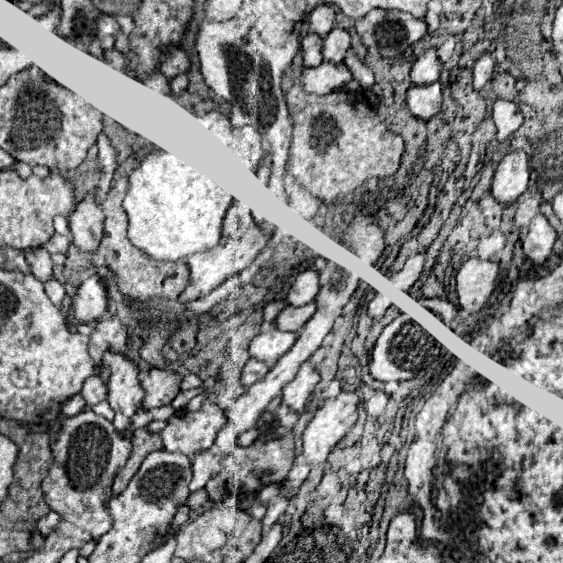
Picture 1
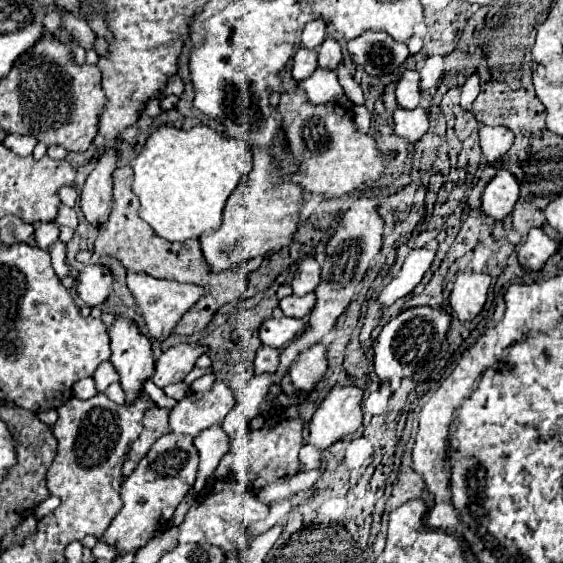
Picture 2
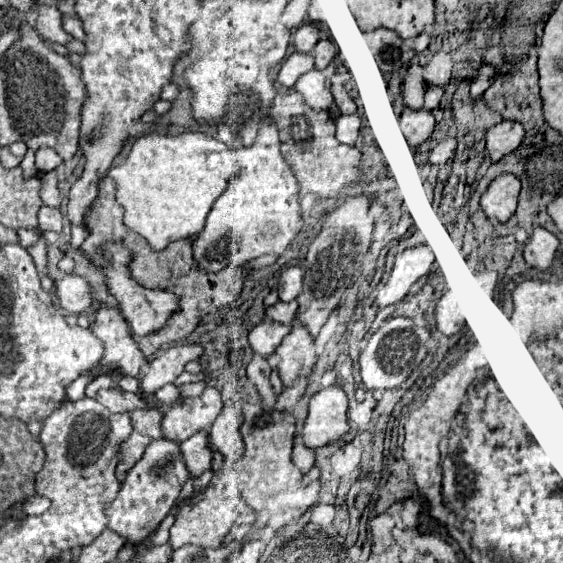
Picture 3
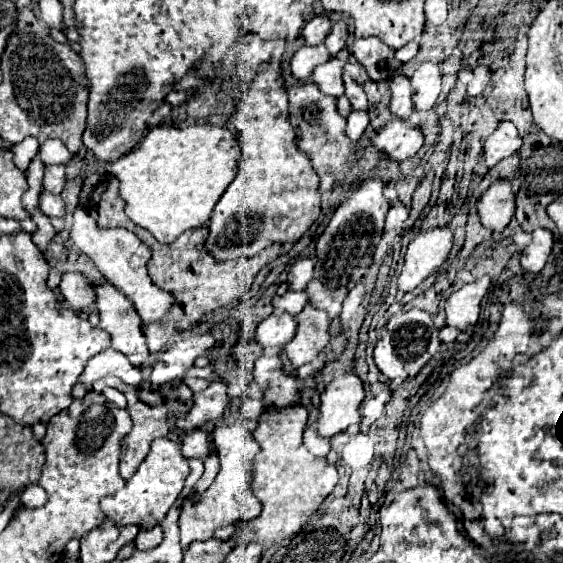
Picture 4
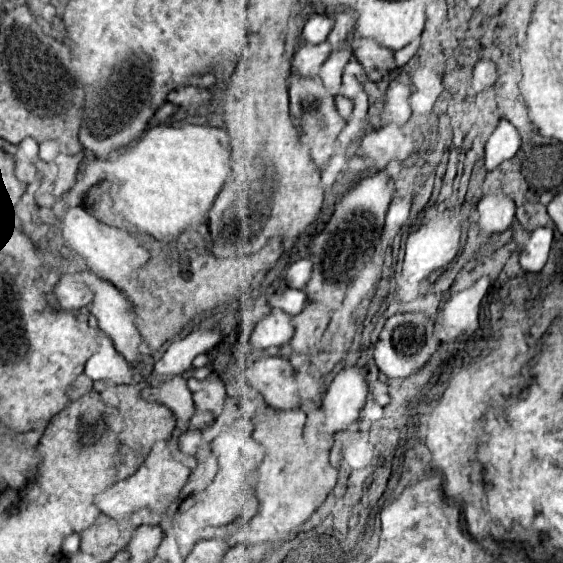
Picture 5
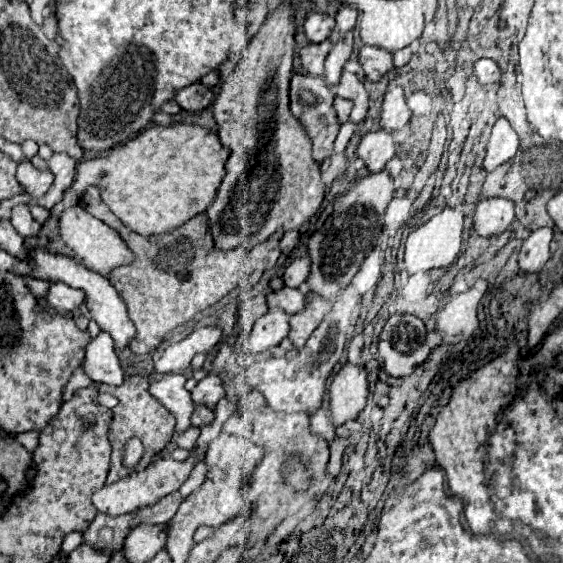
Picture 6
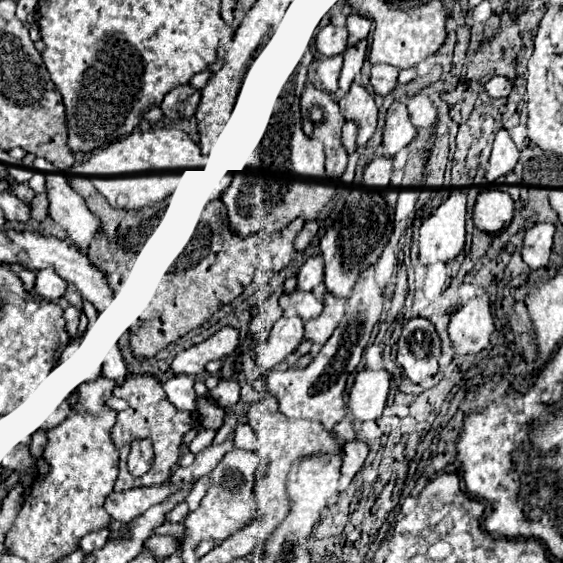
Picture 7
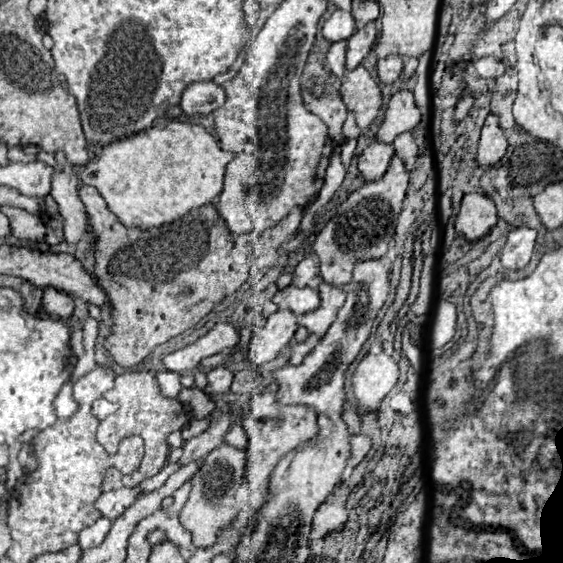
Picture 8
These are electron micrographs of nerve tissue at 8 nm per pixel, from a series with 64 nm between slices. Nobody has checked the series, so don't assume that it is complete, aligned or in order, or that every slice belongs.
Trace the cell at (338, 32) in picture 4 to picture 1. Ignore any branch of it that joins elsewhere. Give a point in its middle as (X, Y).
(335, 45)

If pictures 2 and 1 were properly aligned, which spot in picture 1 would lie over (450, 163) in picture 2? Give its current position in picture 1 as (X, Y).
(460, 148)

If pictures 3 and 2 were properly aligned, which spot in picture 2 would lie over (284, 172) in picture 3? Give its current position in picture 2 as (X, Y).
(296, 164)

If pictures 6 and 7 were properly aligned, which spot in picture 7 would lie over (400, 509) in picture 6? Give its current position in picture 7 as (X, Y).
(417, 514)

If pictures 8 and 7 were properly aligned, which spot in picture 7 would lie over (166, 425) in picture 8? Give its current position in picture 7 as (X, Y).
(174, 430)

